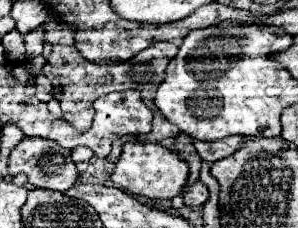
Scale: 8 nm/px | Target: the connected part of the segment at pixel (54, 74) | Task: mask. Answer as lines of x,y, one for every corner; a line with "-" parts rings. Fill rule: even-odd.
54,46
52,54
46,58
46,66
42,72
48,76
48,80
53,86
53,96
60,102
66,122
70,122
76,130
90,128
95,114
92,102
100,94
136,88
136,90
142,90
150,98
150,94
154,94
154,90
152,88
148,90
146,84
160,84
162,82
162,74
158,76
156,72
152,72
152,68
148,64
130,64
130,62
102,64
102,66
90,64
88,60
82,58
82,54
74,46

